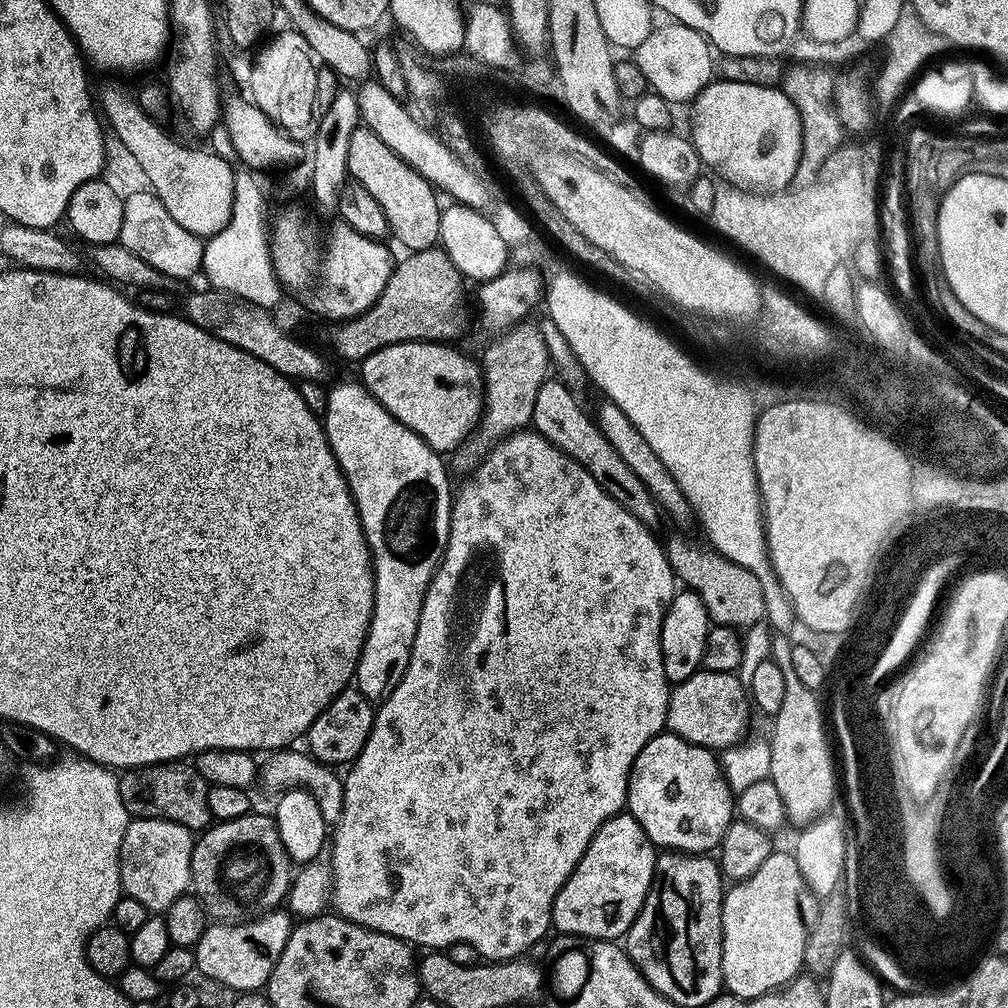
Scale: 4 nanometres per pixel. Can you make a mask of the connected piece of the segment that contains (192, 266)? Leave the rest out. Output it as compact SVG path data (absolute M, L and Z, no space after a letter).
M155 192L135 193L124 198L120 245L164 274L187 281L201 271L204 263L203 239L175 222Z

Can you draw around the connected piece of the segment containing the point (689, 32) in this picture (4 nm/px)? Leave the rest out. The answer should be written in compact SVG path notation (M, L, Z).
M677 23L655 27L632 52L632 58L645 75L649 87L669 103L689 103L711 83L712 56L711 45L700 32Z

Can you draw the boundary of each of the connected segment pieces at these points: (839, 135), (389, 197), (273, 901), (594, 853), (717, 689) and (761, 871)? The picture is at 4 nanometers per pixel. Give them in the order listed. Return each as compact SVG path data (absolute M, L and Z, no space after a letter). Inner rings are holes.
M796 64L792 67L789 65L785 69L780 88L796 103L803 126L803 153L791 184L796 184L796 186L810 184L824 162L828 160L828 156L845 141L846 133L841 126L840 115L836 108L837 83L837 76L835 77L830 69L822 66Z
M363 126L354 130L350 138L348 155L348 175L357 180L382 206L386 214L388 231L400 244L405 244L409 253L437 247L440 239L440 214L442 204L436 201L437 189L422 174L418 174L378 134Z
M259 810L247 812L242 818L213 823L199 833L198 839L192 845L192 882L190 888L196 899L203 904L205 913L216 922L245 924L247 920L257 920L257 918L264 916L268 912L277 911L288 899L288 890L292 886L293 875L294 865L291 858L288 857L286 846L282 844L282 834L278 834L278 826L276 825L275 819L271 815L263 816Z
M632 815L611 816L596 831L586 854L582 854L578 866L574 866L562 890L558 890L552 907L552 928L560 934L583 936L590 940L619 941L627 933L634 918L638 918L646 894L652 889L652 879L656 877L657 855L652 839L645 834L640 823Z
M699 671L675 685L668 698L667 727L686 742L703 748L725 750L745 739L750 696L736 672Z
M773 850L754 874L733 883L725 891L722 906L722 974L724 988L731 995L740 1000L753 1000L791 984L801 975L809 931L809 925L806 922L804 924L804 912L800 909L800 891L803 893L805 888L802 870L798 870L795 855L791 851Z

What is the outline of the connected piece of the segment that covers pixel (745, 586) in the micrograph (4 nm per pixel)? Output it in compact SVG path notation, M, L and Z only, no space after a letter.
M692 540L667 541L666 551L677 581L689 589L698 589L713 625L724 624L727 628L747 630L765 619L766 598L762 594L762 582L750 570L719 554L711 554L700 564L700 548Z

